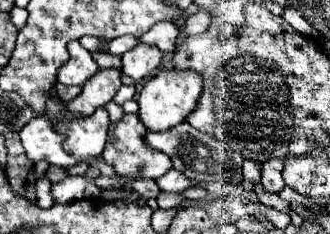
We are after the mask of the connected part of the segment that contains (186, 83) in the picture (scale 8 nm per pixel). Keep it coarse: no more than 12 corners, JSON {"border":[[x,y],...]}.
{"border":[[161,69],[139,93],[139,119],[165,131],[195,109],[203,77]]}

